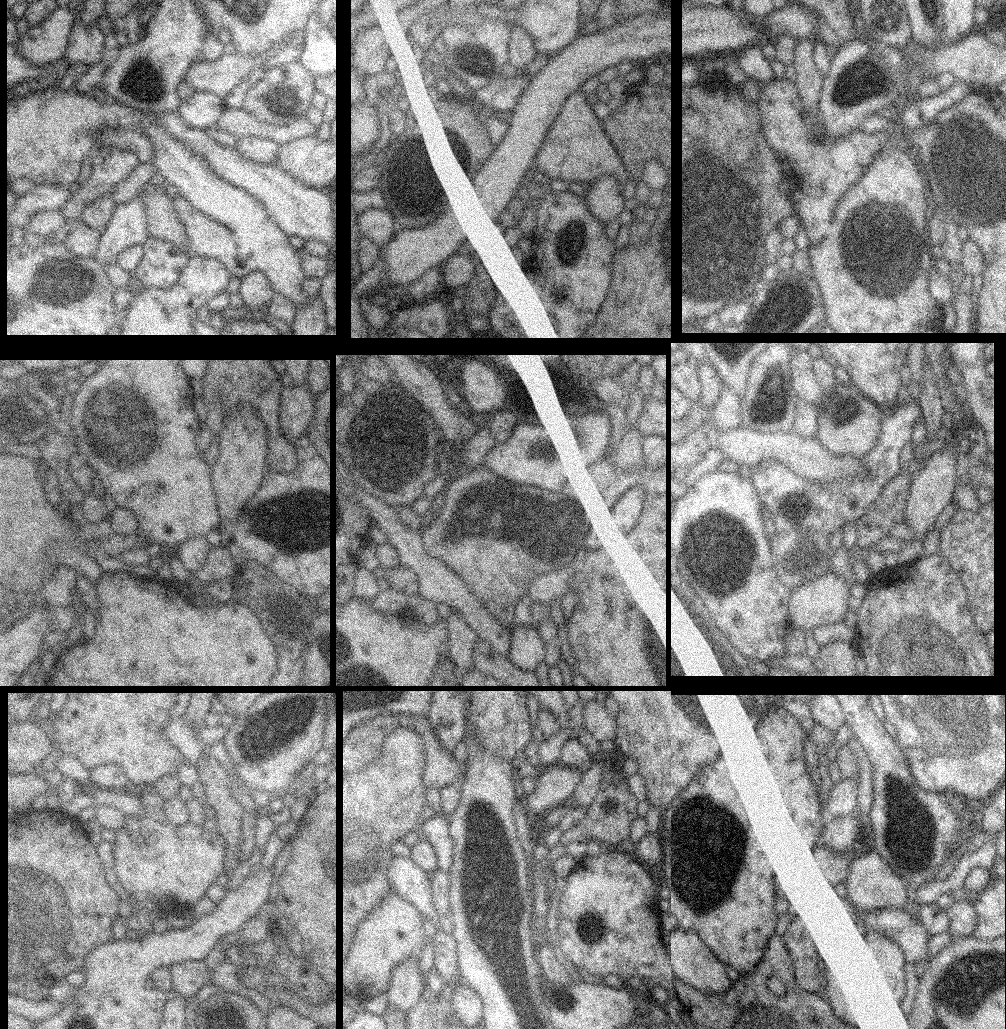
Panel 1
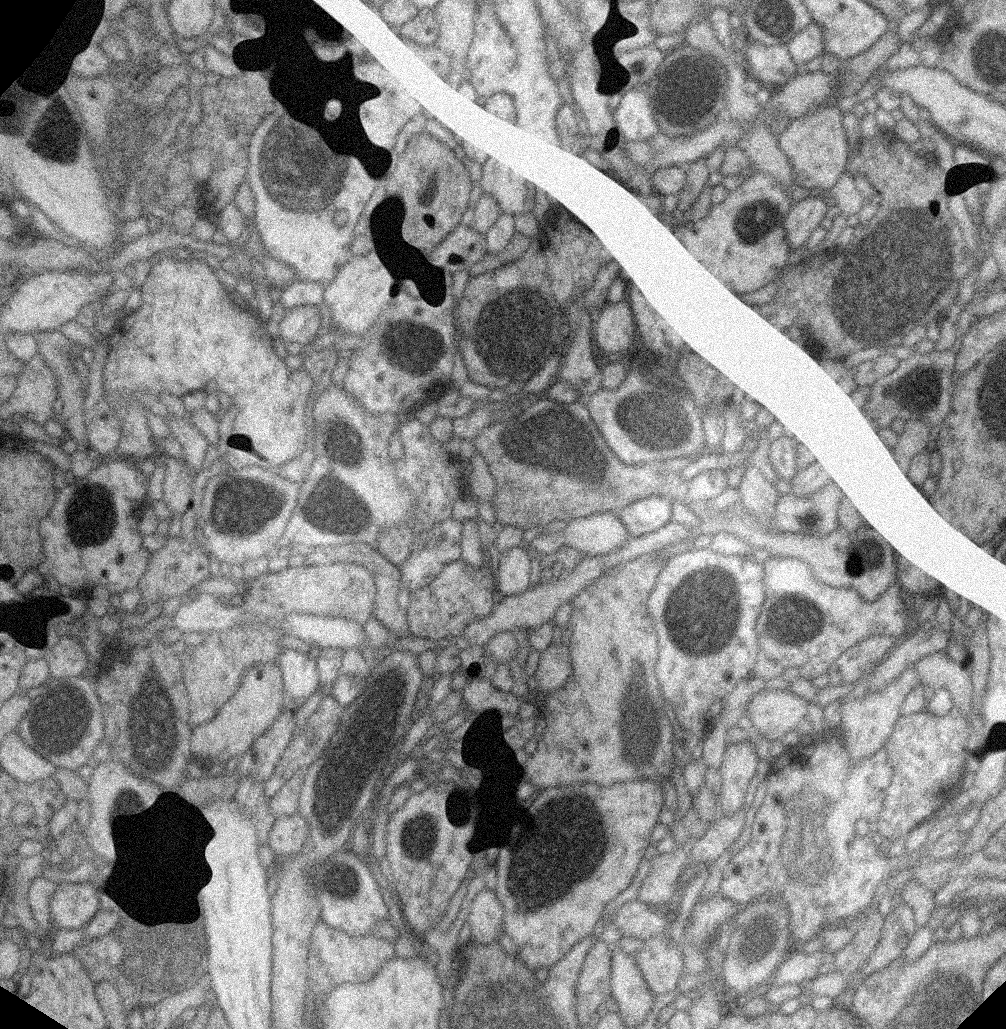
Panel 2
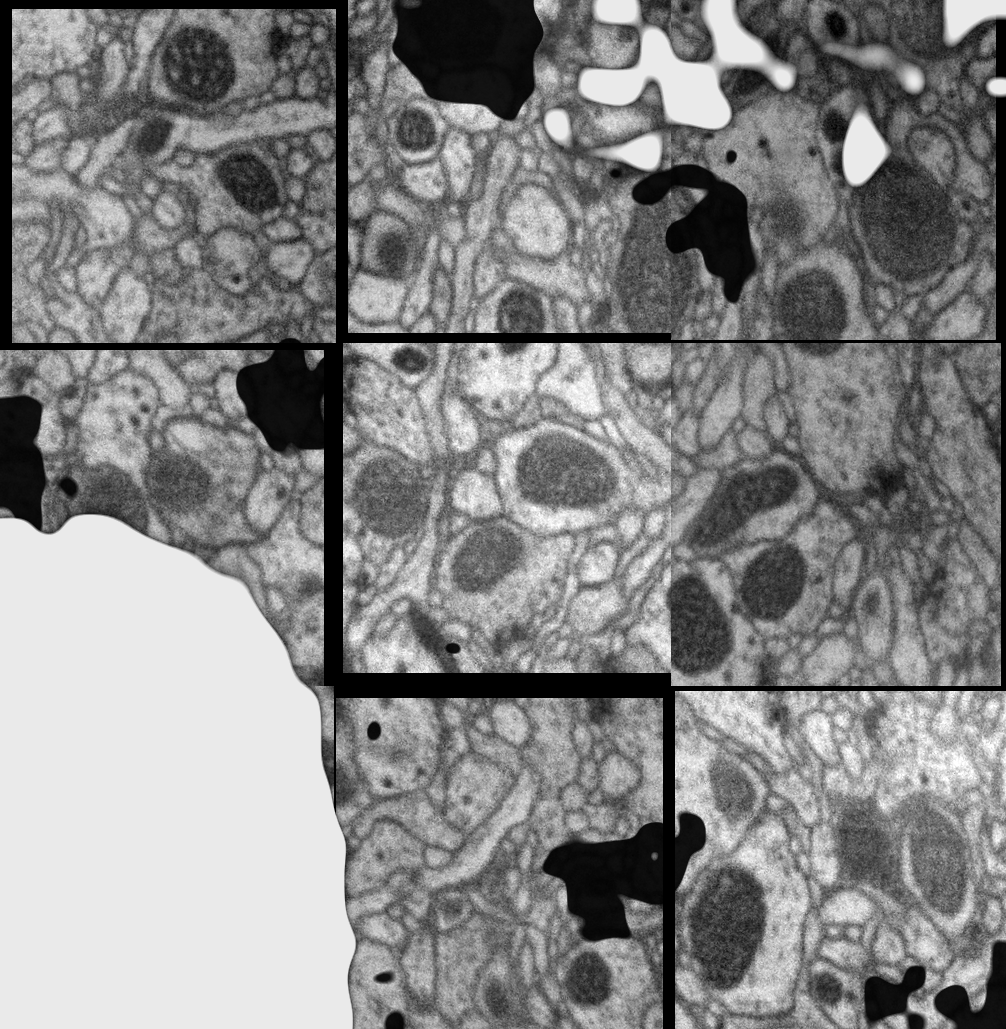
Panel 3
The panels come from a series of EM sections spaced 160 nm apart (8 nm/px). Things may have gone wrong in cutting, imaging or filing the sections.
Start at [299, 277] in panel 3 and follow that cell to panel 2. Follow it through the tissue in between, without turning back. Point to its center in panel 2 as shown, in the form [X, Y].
[598, 16]

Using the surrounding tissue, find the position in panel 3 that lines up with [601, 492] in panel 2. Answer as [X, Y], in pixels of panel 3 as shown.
[556, 574]

